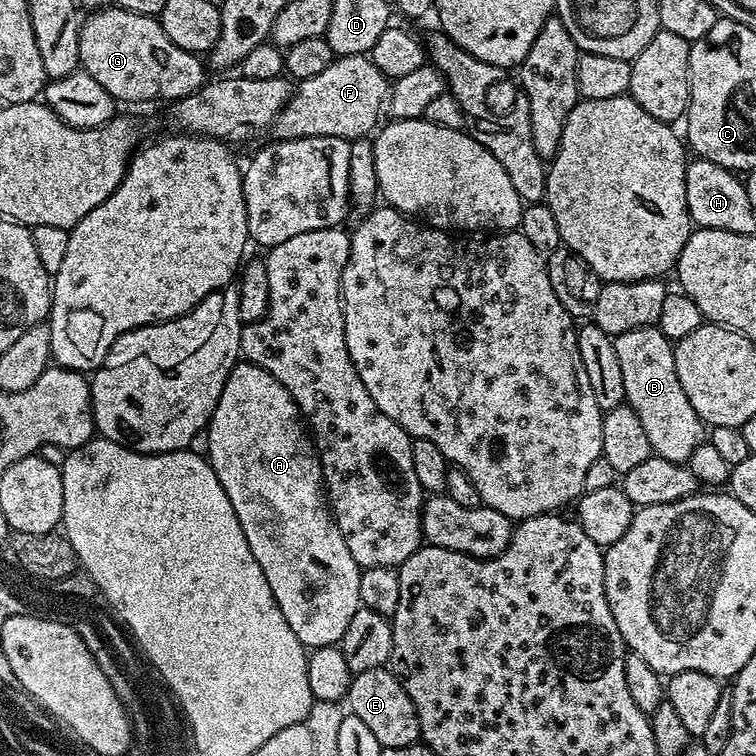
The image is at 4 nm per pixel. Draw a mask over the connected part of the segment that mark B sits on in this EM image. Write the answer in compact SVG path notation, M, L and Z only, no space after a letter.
M649 326L623 332L613 339L612 345L618 354L618 366L622 366L624 399L634 414L642 418L653 453L675 464L684 464L697 446L705 443L706 425L694 406L690 406L682 382L678 382L673 341L667 340L659 327Z

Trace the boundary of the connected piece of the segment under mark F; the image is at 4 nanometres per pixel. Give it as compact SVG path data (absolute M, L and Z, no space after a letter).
M367 55L333 59L332 64L322 70L322 74L299 81L297 88L300 89L297 92L295 89L288 105L275 121L276 140L337 136L351 142L367 137L381 123L380 111L383 108L385 111L390 100L389 77Z

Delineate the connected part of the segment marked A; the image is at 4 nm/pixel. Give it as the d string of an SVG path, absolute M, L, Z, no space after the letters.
M236 362L222 386L222 398L218 398L218 406L206 431L210 438L206 459L214 474L218 474L218 482L222 482L222 490L226 490L230 506L234 506L234 514L238 514L242 534L246 534L246 550L250 550L258 570L262 570L278 602L278 610L282 610L282 618L286 618L286 626L294 630L305 649L331 649L338 634L342 634L342 626L354 616L354 577L340 549L342 530L338 530L332 519L320 457L300 409L278 378L257 364Z

